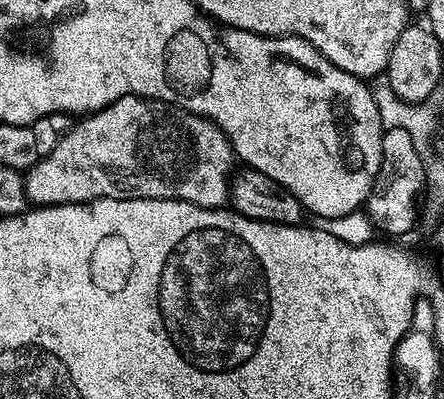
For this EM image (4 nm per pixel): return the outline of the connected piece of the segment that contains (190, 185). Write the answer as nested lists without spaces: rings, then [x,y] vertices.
[[[129,94],[75,122],[78,123],[47,154],[45,151],[25,171],[26,196],[35,207],[59,206],[65,202],[88,204],[97,198],[175,198],[211,208],[227,205],[228,175],[230,165],[236,162],[236,155],[225,132],[207,118],[190,114],[167,102]]]

